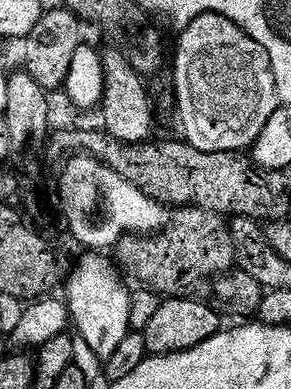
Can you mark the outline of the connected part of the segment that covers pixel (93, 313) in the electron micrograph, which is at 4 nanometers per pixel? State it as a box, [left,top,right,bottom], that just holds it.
[66,250,131,362]

